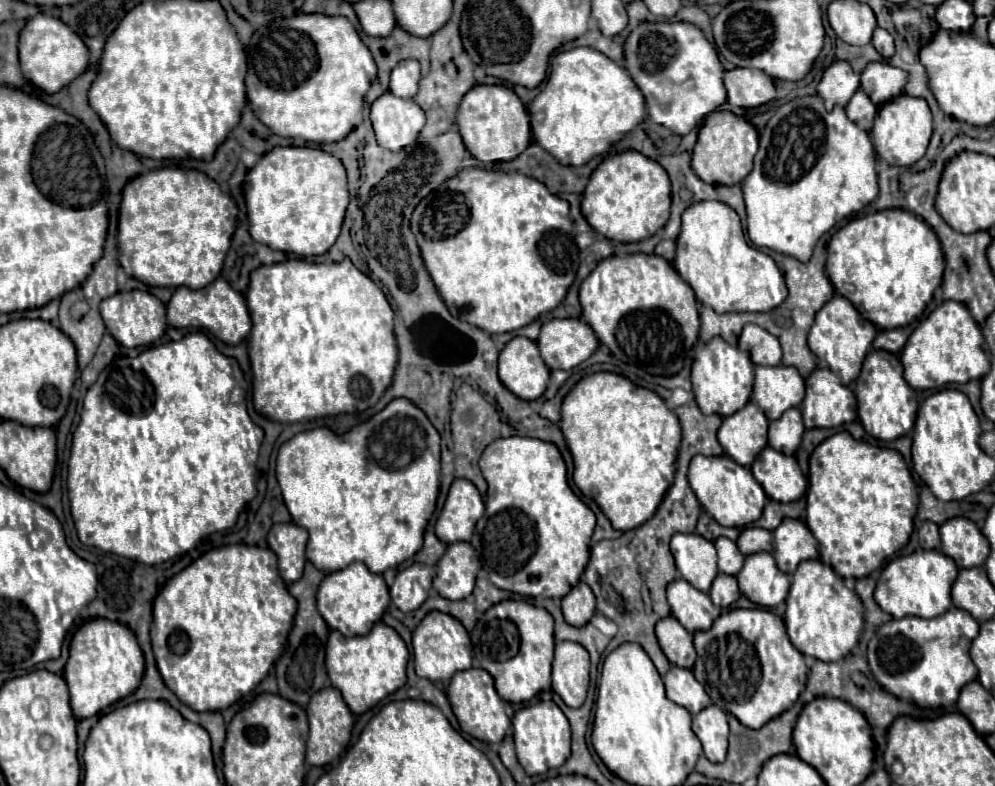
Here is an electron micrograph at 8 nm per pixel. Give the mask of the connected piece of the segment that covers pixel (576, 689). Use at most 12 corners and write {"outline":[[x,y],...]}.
{"outline":[[557,642],[553,690],[571,708],[585,702],[589,654]]}

